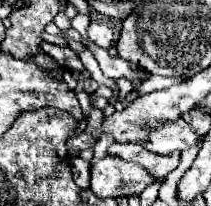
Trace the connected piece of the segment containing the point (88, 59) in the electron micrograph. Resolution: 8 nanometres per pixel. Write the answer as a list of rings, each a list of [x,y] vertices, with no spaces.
[[[84,50],[80,54],[78,54],[78,56],[80,57],[84,67],[90,72],[91,77],[99,85],[105,85],[113,90],[114,80],[109,78],[109,82],[107,82],[107,78],[103,75],[98,62],[89,50]]]

